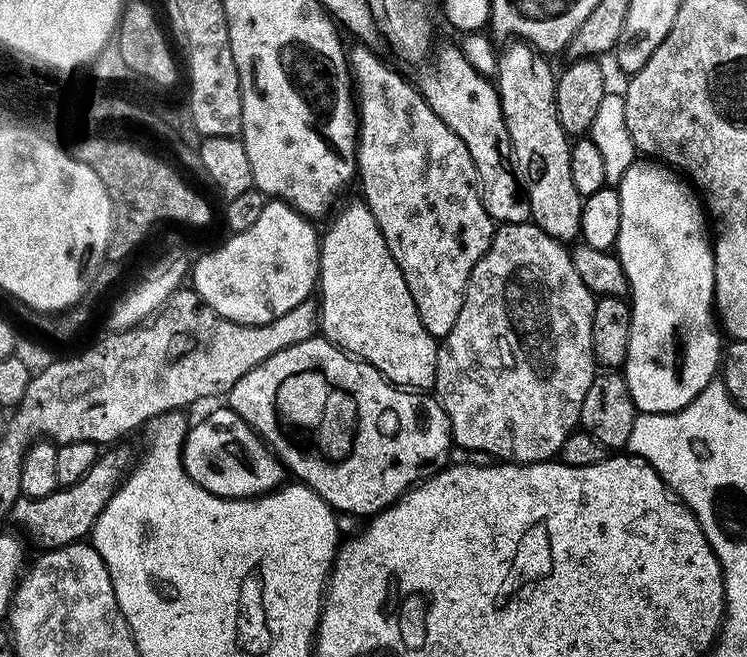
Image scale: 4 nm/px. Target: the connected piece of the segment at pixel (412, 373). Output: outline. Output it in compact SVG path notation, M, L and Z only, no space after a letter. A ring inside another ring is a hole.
M359 203L346 205L340 213L337 211L320 236L319 331L324 339L337 344L343 352L377 368L397 388L431 389L436 383L437 337L431 336L426 326L422 326L418 306L414 306L414 298L410 298L410 286L406 286L406 278L402 278L402 270L398 270L398 262L394 262L394 254L390 254L390 246L386 246L386 238L382 238L374 214L367 203Z

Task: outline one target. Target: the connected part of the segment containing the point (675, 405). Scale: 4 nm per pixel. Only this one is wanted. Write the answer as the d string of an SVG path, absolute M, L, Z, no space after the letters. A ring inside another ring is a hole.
M648 158L633 160L618 187L622 226L618 230L614 252L620 257L620 265L628 279L632 305L630 350L622 369L624 381L637 413L680 412L698 398L722 364L721 333L714 315L714 244L706 223L706 212L701 197L687 179L681 178L671 167Z

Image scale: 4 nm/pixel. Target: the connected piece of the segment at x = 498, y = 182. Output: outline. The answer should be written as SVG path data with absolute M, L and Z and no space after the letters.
M448 44L437 50L432 65L418 79L418 87L430 110L434 110L434 114L438 114L438 118L442 118L442 122L446 122L446 126L450 126L450 130L454 130L454 134L466 142L466 150L470 150L470 158L474 158L476 179L486 214L490 214L497 225L529 223L532 211L502 147L508 135L495 83L485 73L474 70L464 56L463 47L456 45L455 48Z

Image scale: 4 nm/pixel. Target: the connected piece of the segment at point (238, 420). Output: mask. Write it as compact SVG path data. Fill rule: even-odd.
M221 406L193 423L182 440L184 469L198 486L215 496L251 498L276 491L286 480L286 469L276 453L233 408Z

